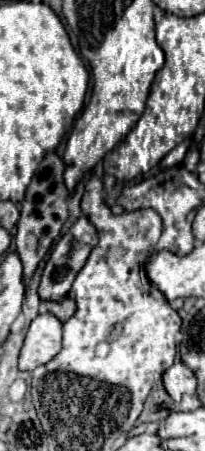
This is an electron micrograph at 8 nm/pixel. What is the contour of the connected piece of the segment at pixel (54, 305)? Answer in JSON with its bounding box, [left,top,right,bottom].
[46,298,76,322]

